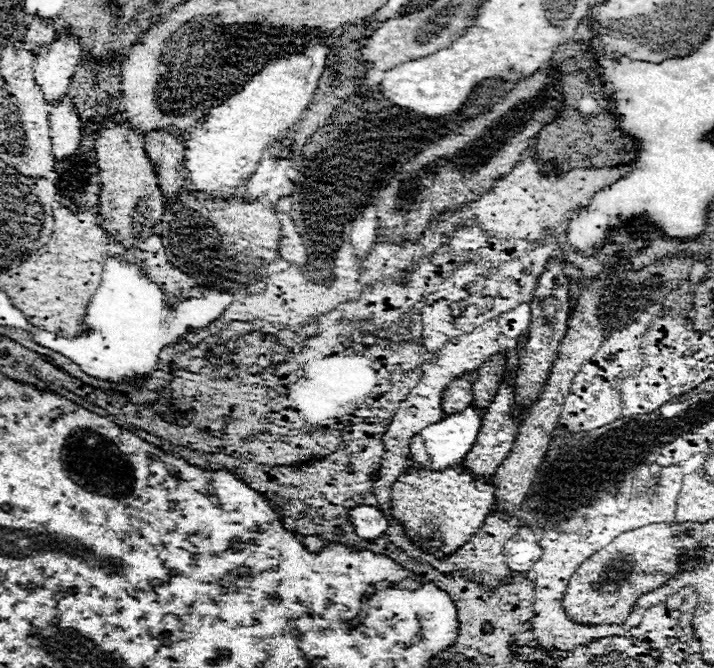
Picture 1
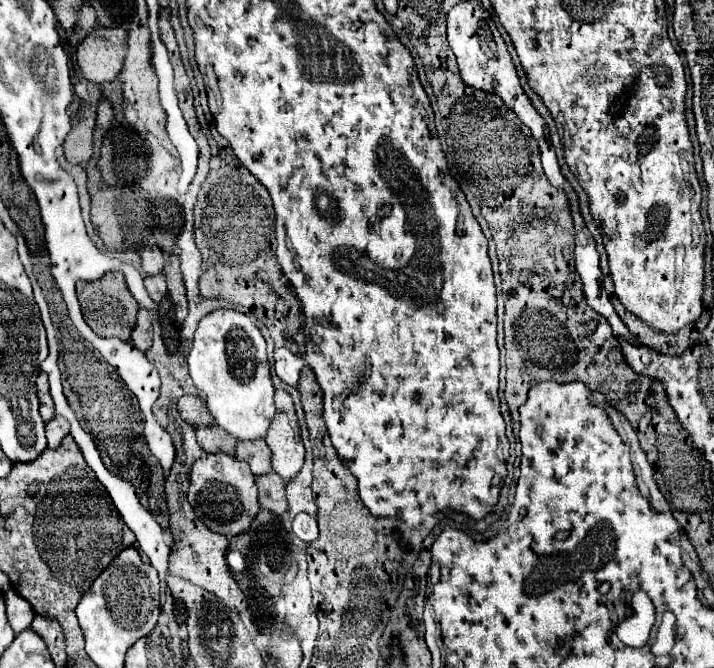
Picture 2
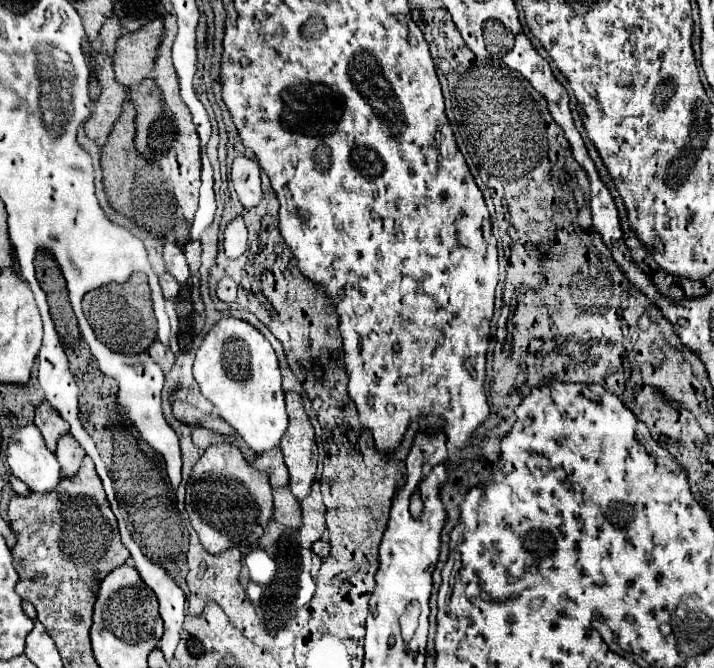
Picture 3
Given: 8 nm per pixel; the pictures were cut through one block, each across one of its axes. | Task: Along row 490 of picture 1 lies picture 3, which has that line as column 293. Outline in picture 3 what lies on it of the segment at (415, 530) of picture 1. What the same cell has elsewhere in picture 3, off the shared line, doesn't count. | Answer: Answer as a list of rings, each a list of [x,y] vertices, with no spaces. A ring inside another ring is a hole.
[[[286,392],[286,412],[288,412],[288,430],[280,440],[280,448],[284,454],[284,462],[288,466],[288,474],[290,474],[290,490],[292,494],[302,500],[308,496],[314,476],[316,476],[316,460],[318,460],[318,450],[316,450],[316,440],[314,440],[314,428],[310,424],[308,414],[304,412],[304,404],[300,394],[296,392]]]

